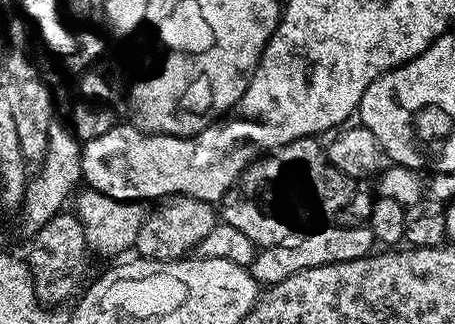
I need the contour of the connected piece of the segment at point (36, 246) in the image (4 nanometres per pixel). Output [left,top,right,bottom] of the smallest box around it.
[26,210,86,306]

